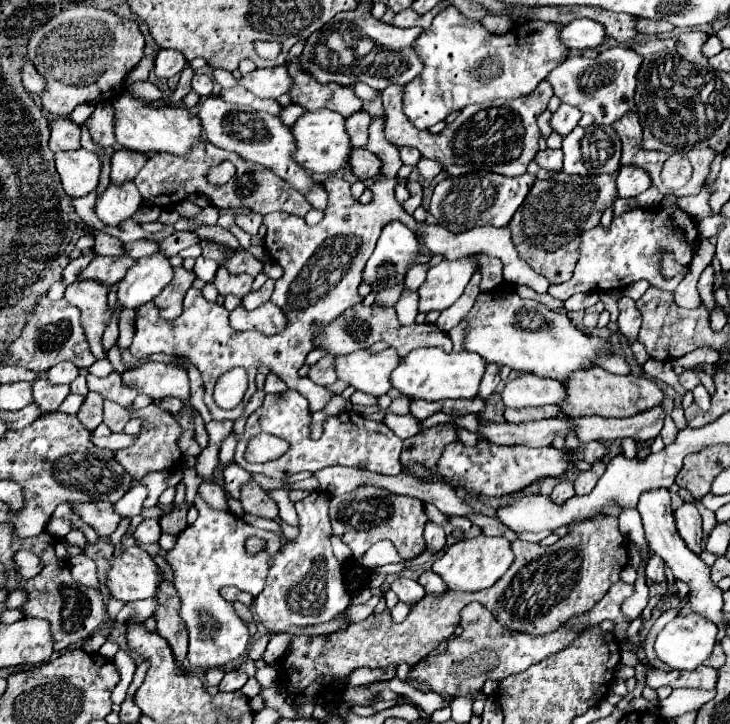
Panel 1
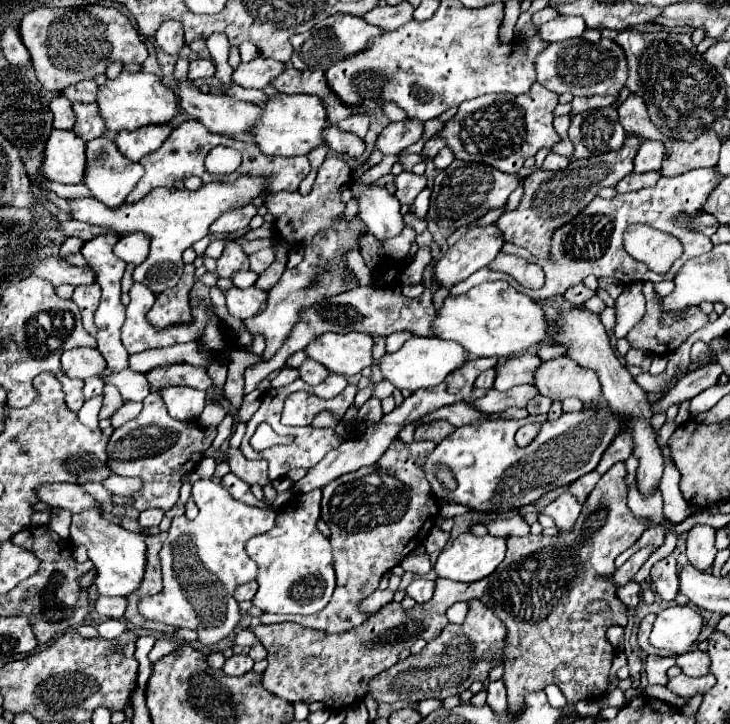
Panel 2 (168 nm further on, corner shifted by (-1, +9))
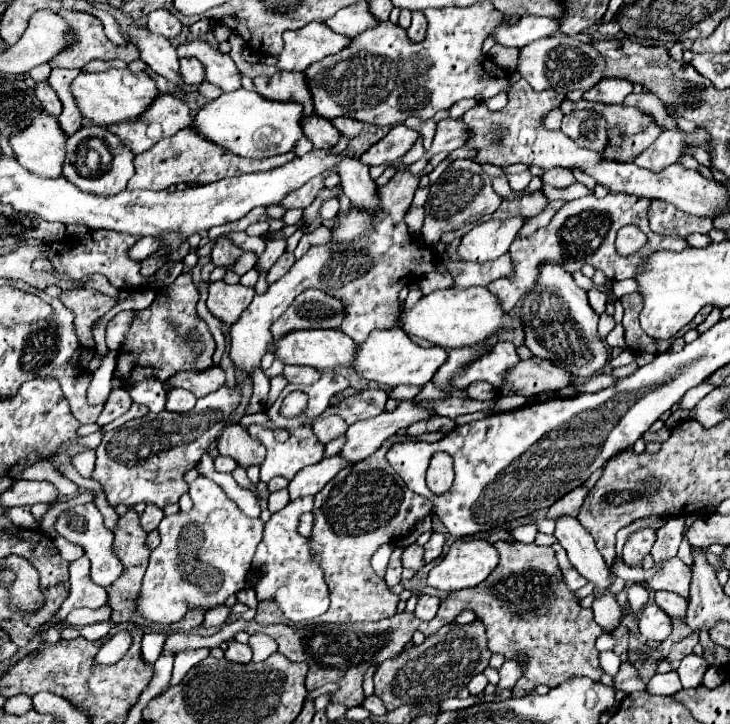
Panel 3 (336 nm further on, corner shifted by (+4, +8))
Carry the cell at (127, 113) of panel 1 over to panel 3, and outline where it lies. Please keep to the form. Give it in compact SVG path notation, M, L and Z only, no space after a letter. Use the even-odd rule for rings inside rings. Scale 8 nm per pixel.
M108 70L100 74L86 74L80 72L72 82L72 94L84 114L96 126L110 126L124 120L136 120L150 108L150 104L160 94L156 82L146 72L130 72L126 70Z

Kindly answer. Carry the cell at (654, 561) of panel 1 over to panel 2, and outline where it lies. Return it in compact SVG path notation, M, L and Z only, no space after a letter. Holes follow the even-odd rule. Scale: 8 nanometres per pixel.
M665 557L661 561L657 561L651 569L651 581L655 585L657 595L663 601L675 601L677 593L679 593L679 577L677 577L677 565L675 565L675 557Z

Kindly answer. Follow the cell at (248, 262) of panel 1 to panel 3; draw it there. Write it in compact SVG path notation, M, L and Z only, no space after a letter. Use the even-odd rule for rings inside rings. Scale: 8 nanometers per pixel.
M268 240L266 242L266 250L258 256L258 262L256 262L256 268L262 272L262 270L270 270L272 264L282 256L286 248L286 240Z

